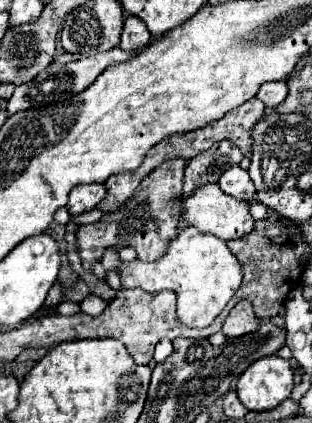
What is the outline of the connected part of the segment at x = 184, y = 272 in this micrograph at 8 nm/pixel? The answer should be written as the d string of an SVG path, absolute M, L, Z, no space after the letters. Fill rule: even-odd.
M185 228L171 242L169 252L157 262L123 262L121 264L121 284L123 288L143 288L145 292L159 292L161 288L171 288L177 294L177 316L189 328L209 326L227 302L237 292L243 280L243 268L239 260L227 248L227 242L195 228Z

